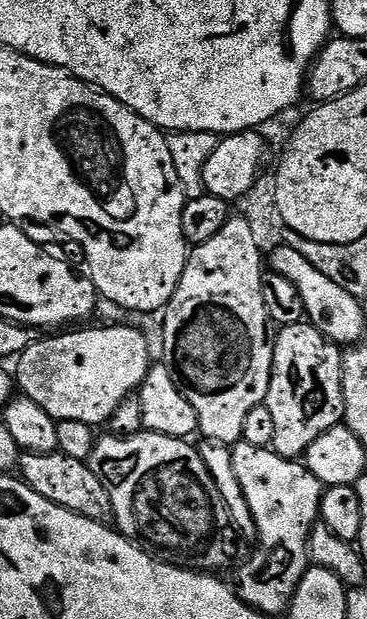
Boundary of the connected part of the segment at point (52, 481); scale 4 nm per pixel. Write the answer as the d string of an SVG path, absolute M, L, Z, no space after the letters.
M60 450L45 455L24 453L20 457L18 475L26 486L34 489L34 493L46 497L46 501L54 505L62 505L62 509L70 509L82 517L90 517L99 523L113 522L110 493L106 493L106 485L98 481L96 474L83 459L66 457Z

